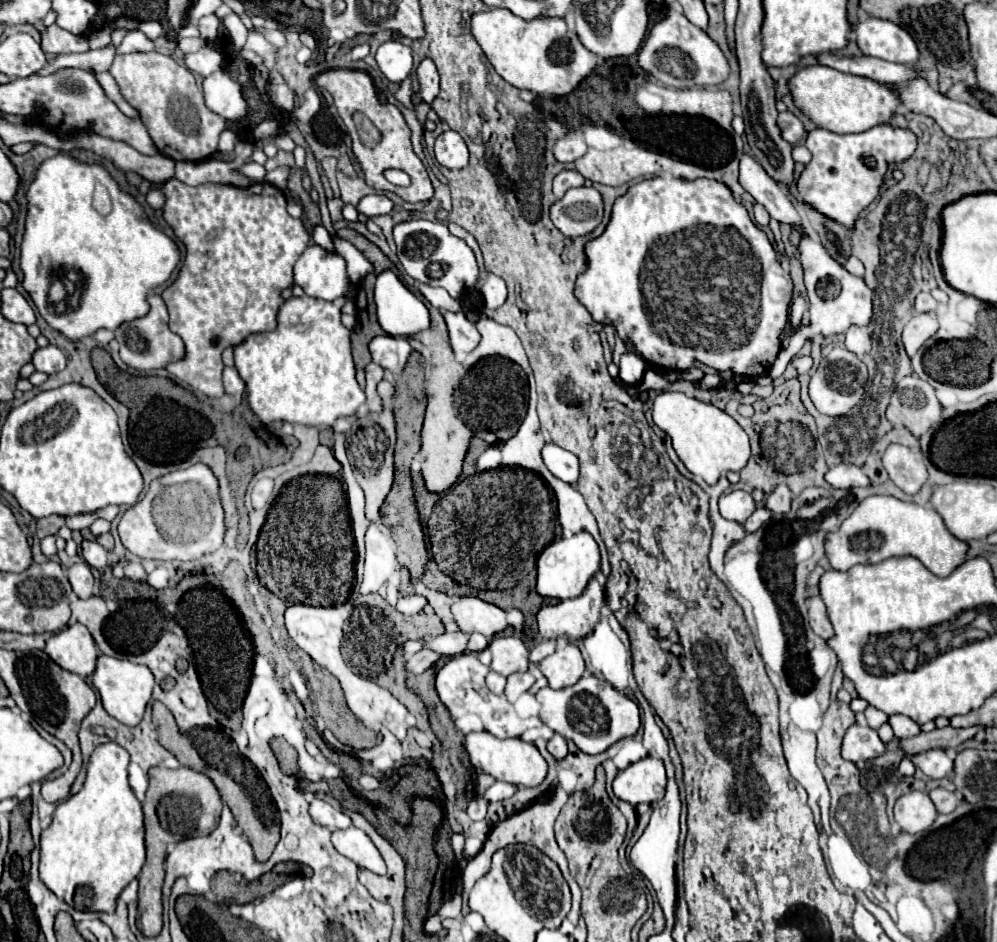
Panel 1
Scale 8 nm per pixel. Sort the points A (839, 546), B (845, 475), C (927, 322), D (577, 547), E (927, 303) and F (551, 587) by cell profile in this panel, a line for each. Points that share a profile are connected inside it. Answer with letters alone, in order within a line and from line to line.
A
B
C
D F
E

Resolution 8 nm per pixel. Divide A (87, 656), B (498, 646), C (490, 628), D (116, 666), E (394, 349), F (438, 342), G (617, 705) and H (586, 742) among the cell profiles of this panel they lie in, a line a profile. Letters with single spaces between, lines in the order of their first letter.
A
B
C
D
E
F
G H

